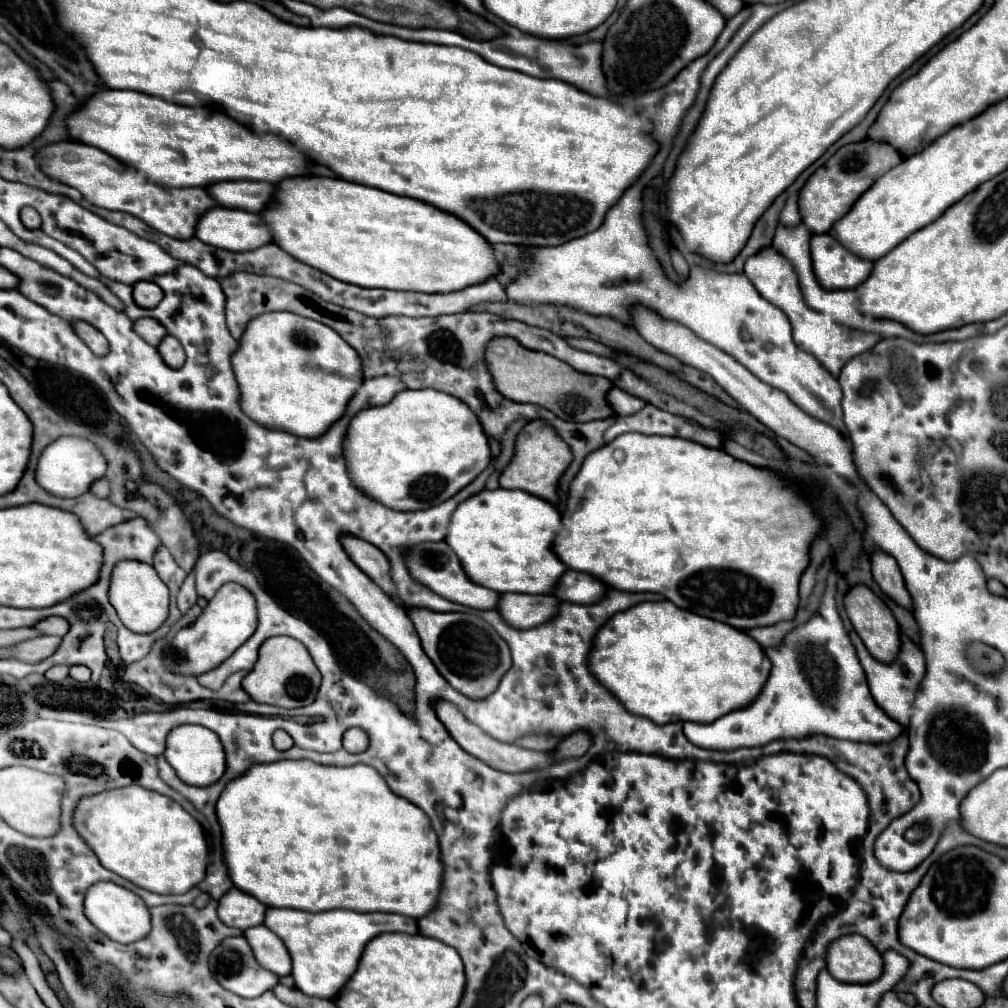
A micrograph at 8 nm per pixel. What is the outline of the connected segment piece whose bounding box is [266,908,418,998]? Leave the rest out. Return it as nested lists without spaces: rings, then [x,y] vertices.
[[[270,908],[266,914],[266,926],[274,930],[288,946],[292,956],[292,976],[296,988],[308,996],[336,998],[350,976],[356,972],[364,946],[382,932],[406,932],[418,934],[418,922],[402,914],[386,912],[354,912],[354,910],[326,910],[318,914]]]

